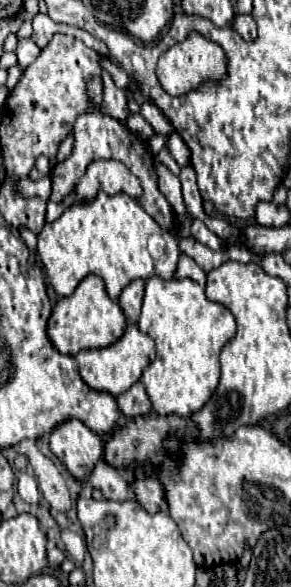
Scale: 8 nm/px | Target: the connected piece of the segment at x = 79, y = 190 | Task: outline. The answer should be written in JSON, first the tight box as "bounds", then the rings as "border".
{"bounds":[75,161,141,203],"border":[[[93,161],[89,169],[85,171],[85,177],[75,187],[77,203],[89,203],[97,197],[97,193],[103,191],[107,195],[127,193],[129,197],[141,195],[141,185],[125,165],[119,161]]]}

